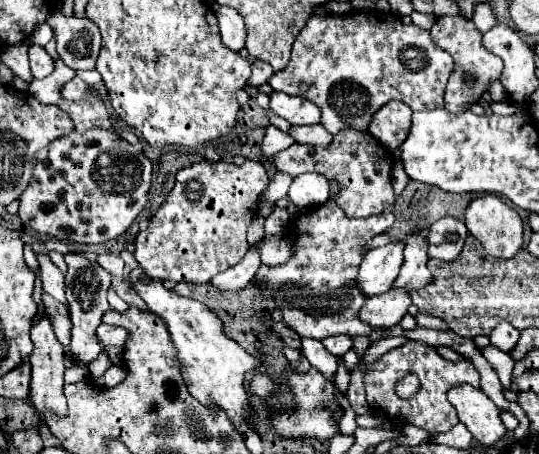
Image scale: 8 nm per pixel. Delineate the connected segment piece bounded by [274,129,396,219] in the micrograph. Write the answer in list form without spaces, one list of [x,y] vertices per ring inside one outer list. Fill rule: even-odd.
[[[344,129],[344,133],[334,135],[332,145],[328,145],[328,149],[312,149],[312,145],[294,143],[286,151],[274,155],[274,165],[278,171],[290,177],[298,177],[302,173],[312,171],[324,175],[332,187],[338,187],[332,199],[344,209],[346,217],[352,219],[378,215],[396,201],[392,189],[392,153],[386,151],[372,137],[372,133],[356,133],[356,129]]]

